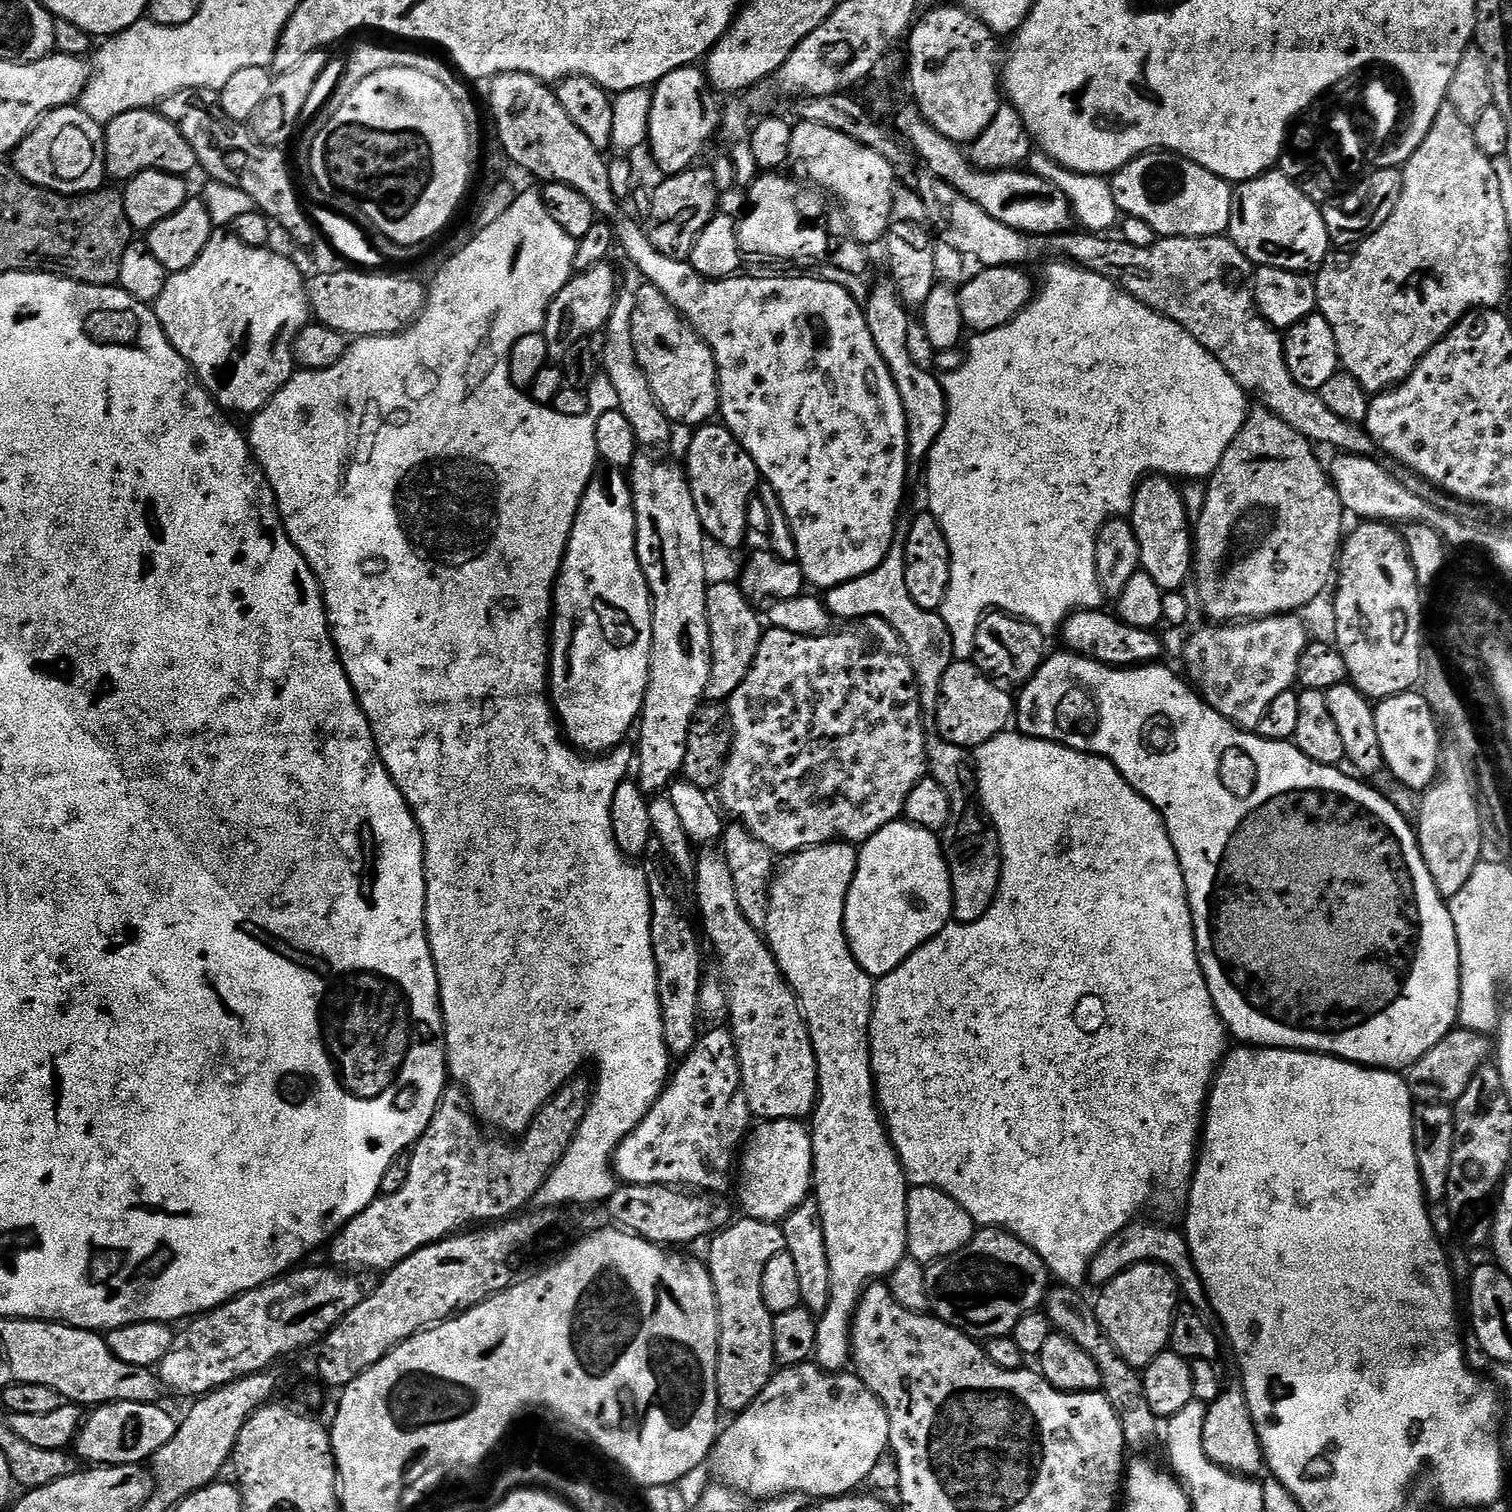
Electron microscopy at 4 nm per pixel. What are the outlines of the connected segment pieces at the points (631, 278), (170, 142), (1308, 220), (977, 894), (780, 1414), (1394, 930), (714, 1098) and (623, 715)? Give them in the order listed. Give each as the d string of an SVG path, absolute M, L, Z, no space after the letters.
M625 267L625 272L622 272L622 283L619 285L616 293L616 301L614 302L614 310L610 314L608 324L604 327L602 339L604 339L604 348L602 344L602 372L606 379L610 382L610 386L614 386L614 394L618 394L617 409L622 414L626 414L626 419L630 422L630 427L633 428L636 435L637 445L646 447L648 450L656 450L659 444L664 444L672 436L674 425L669 420L668 415L660 409L659 402L654 398L654 390L650 390L650 378L646 378L646 374L642 370L642 366L638 362L638 354L634 350L634 302L636 295L642 283L642 277L635 268Z
M141 110L135 113L136 124L116 122L111 125L104 145L104 162L109 177L117 176L121 182L127 182L139 172L169 172L172 176L184 176L197 171L196 155L182 138L176 125L156 110Z
M1269 170L1252 180L1242 180L1235 185L1232 194L1232 213L1226 235L1234 242L1234 246L1238 246L1238 250L1242 250L1244 257L1253 266L1281 268L1287 272L1315 273L1330 251L1321 205L1306 198L1306 194L1302 194L1296 183L1285 172L1279 170Z
M936 734L928 742L928 762L931 779L938 781L950 798L950 822L942 833L942 847L952 883L952 915L955 923L973 924L978 922L978 918L982 918L986 910L990 910L990 906L996 901L996 891L1000 888L1000 839L995 826L992 825L992 819L980 802L980 785L973 753Z
M809 1362L807 1364L796 1364L793 1368L780 1368L773 1375L772 1380L766 1386L766 1390L762 1390L762 1394L758 1394L758 1398L754 1398L754 1402L745 1412L739 1413L735 1417L736 1420L732 1425L725 1427L723 1431L717 1435L716 1444L712 1447L712 1455L710 1457L710 1465L714 1471L720 1475L719 1483L723 1487L733 1490L738 1494L745 1492L748 1496L757 1496L758 1499L764 1500L767 1496L776 1496L772 1498L784 1498L787 1492L805 1492L808 1496L816 1496L812 1498L831 1498L834 1496L846 1496L857 1491L856 1488L876 1467L880 1464L884 1452L889 1451L890 1445L890 1418L884 1409L884 1403L876 1397L861 1381L859 1375L853 1374L851 1371L842 1372L826 1372L819 1364Z
M1087 658L1072 659L1076 660L1045 659L1044 663L1040 665L1040 669L1037 670L1036 675L1023 685L1022 691L1024 693L1018 696L1019 731L1025 736L1035 736L1038 740L1050 740L1053 744L1064 744L1067 748L1073 748L1076 752L1090 752L1094 756L1107 758L1124 775L1126 782L1130 782L1130 786L1134 786L1134 790L1138 790L1138 794L1145 796L1160 811L1170 842L1178 854L1178 862L1186 882L1188 905L1192 911L1192 925L1196 931L1196 955L1200 958L1200 968L1203 970L1206 979L1208 979L1208 989L1214 998L1216 1012L1219 1014L1220 1019L1224 1021L1225 1029L1231 1035L1233 1032L1240 1039L1237 1041L1243 1042L1248 1046L1291 1048L1305 1052L1319 1052L1326 1056L1337 1056L1338 1059L1348 1060L1352 1064L1362 1064L1381 1070L1407 1070L1411 1068L1414 1062L1418 1062L1418 1058L1422 1058L1422 1054L1426 1054L1431 1048L1438 1046L1438 1042L1442 1042L1442 1038L1446 1038L1449 1032L1457 1027L1460 1015L1460 955L1458 954L1458 938L1454 930L1454 918L1450 918L1450 910L1447 903L1440 895L1438 886L1434 886L1434 878L1430 878L1430 870L1426 870L1426 862L1420 853L1420 846L1416 842L1416 833L1409 817L1402 815L1391 804L1383 791L1379 792L1378 789L1371 788L1368 784L1363 784L1363 782L1368 782L1357 778L1355 775L1352 775L1353 777L1347 776L1346 773L1340 772L1344 770L1341 770L1339 767L1331 764L1319 764L1310 758L1306 758L1306 754L1302 754L1302 750L1298 750L1295 743L1287 740L1263 740L1255 731L1237 728L1226 717L1212 709L1187 679L1181 678L1179 680L1170 669L1163 668L1163 663L1156 662L1151 666L1113 668L1107 664L1099 664L1097 660Z
M727 1027L716 1028L713 1032L708 1032L699 1037L696 1047L679 1061L680 1069L671 1073L670 1079L665 1087L664 1093L658 1097L656 1104L646 1114L646 1118L627 1138L616 1148L614 1157L614 1172L624 1184L667 1184L669 1186L679 1186L684 1190L699 1190L704 1194L724 1194L728 1187L733 1187L732 1163L737 1163L738 1153L754 1124L754 1117L750 1106L746 1102L744 1093L744 1083L742 1082L742 1070L740 1069L740 1058L736 1049L736 1039L732 1037L731 1031Z
M593 482L584 492L578 506L572 533L568 535L568 548L560 561L560 575L554 585L554 615L550 620L550 699L554 715L563 735L573 748L584 754L604 754L625 743L624 735L633 731L644 707L644 695L648 689L648 659L652 649L652 598L642 566L636 553L636 515L632 509L632 490L627 483L599 484Z

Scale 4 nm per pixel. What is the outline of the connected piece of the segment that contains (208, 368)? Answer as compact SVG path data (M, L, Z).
M213 234L200 257L189 268L169 275L154 305L156 317L164 327L168 341L188 361L212 399L229 413L261 412L268 401L281 391L282 384L268 379L271 376L288 378L293 375L294 356L291 351L284 352L284 347L288 343L289 347L299 337L310 320L306 276L287 255L272 256L272 251L271 247L246 246L246 242L239 240L235 234Z

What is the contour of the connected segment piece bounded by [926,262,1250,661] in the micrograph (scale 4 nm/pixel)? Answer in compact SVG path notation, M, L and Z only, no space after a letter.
M1052 262L1048 266L1044 272L1044 285L1039 285L1030 305L1001 328L973 335L973 340L966 345L965 364L960 370L945 375L942 380L944 397L948 400L948 413L946 426L942 426L942 434L938 434L938 442L934 442L926 461L927 507L942 526L942 534L946 534L952 555L950 586L946 590L944 604L938 611L950 630L952 654L956 660L973 659L976 631L989 610L1018 616L1030 621L1041 632L1051 634L1055 628L1057 631L1063 625L1071 613L1079 612L1082 608L1100 608L1106 597L1100 589L1096 573L1096 539L1104 523L1113 518L1127 517L1131 513L1136 486L1149 474L1169 478L1211 477L1222 462L1230 442L1234 442L1242 430L1244 419L1250 411L1249 397L1244 389L1238 386L1238 382L1234 382L1222 362L1214 359L1180 324L1160 316L1153 308L1147 308L1119 284L1078 264Z

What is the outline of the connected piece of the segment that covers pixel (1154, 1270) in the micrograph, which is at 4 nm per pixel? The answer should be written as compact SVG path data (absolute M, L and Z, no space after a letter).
M1133 1264L1118 1274L1118 1278L1103 1285L1099 1292L1094 1307L1104 1335L1114 1342L1118 1354L1122 1354L1130 1366L1147 1368L1158 1354L1165 1352L1172 1339L1172 1324L1178 1311L1178 1285L1172 1271L1162 1264Z

